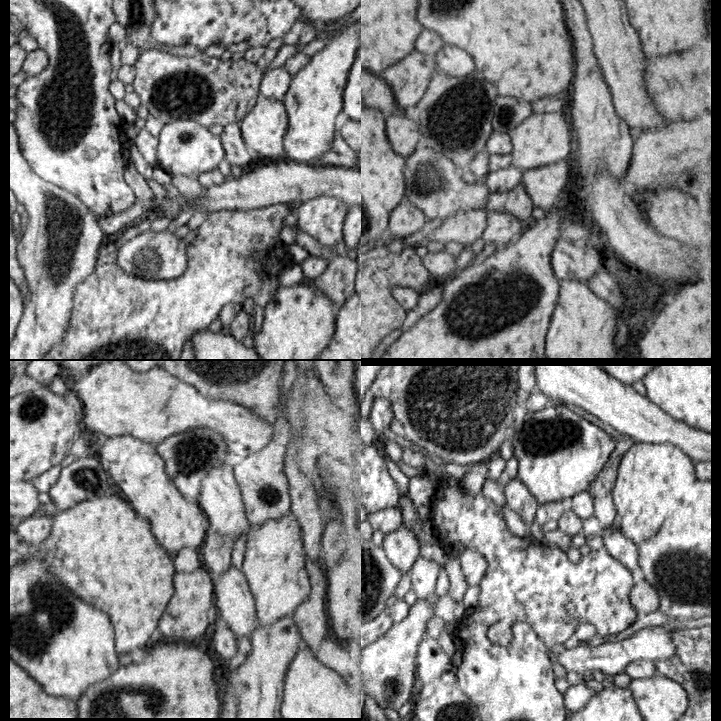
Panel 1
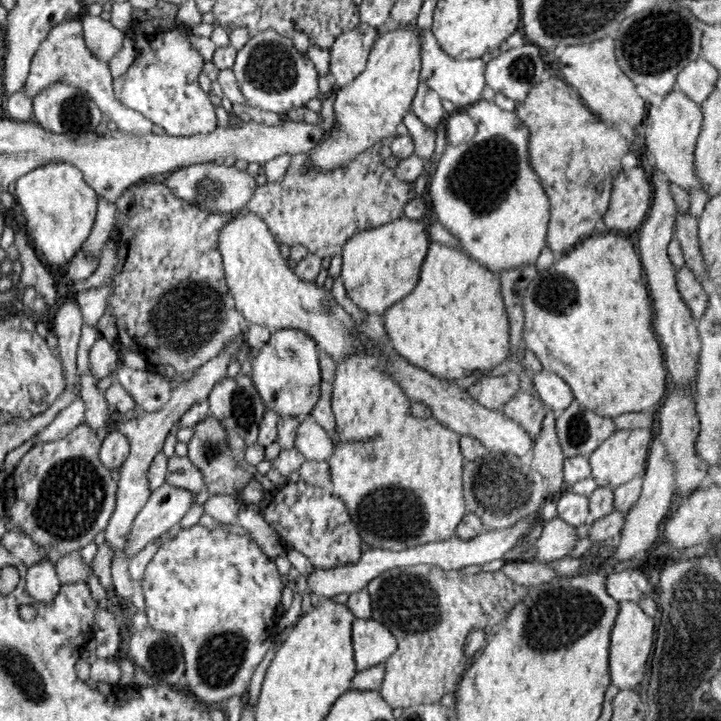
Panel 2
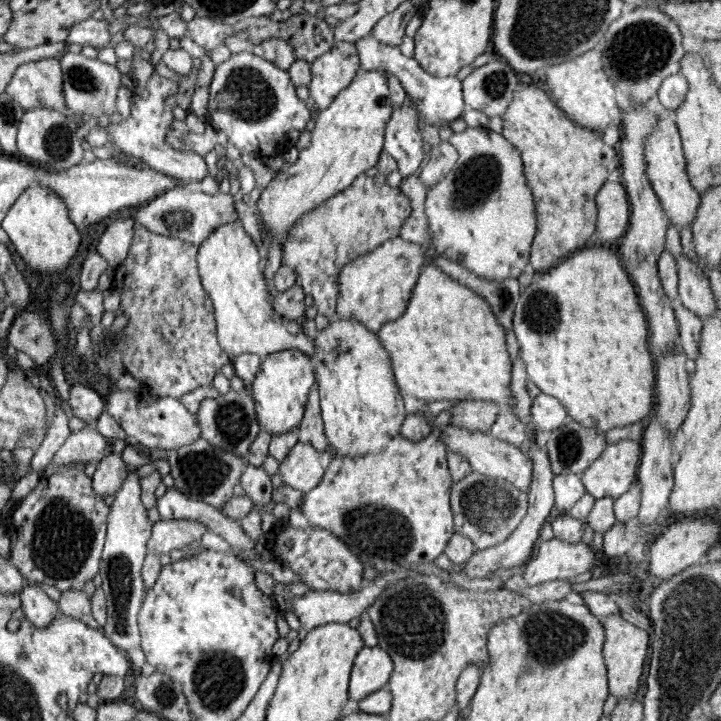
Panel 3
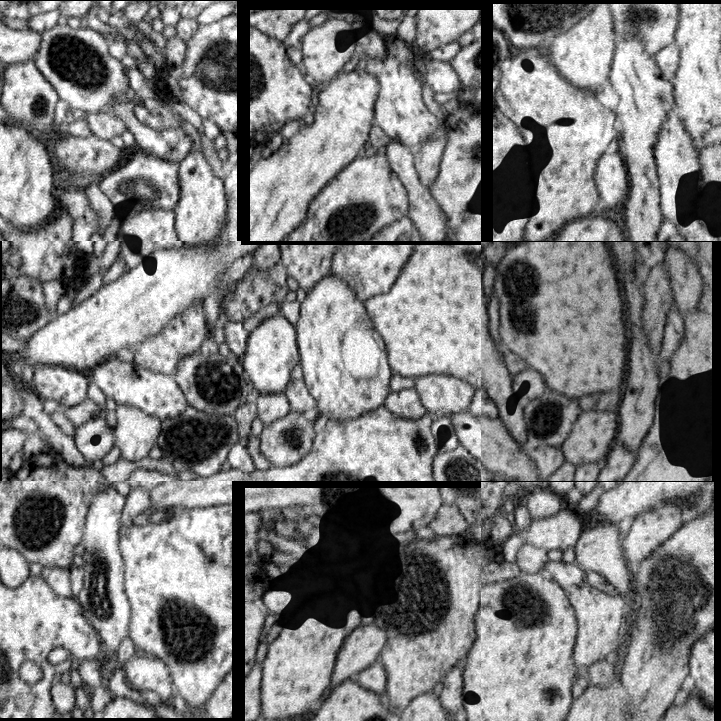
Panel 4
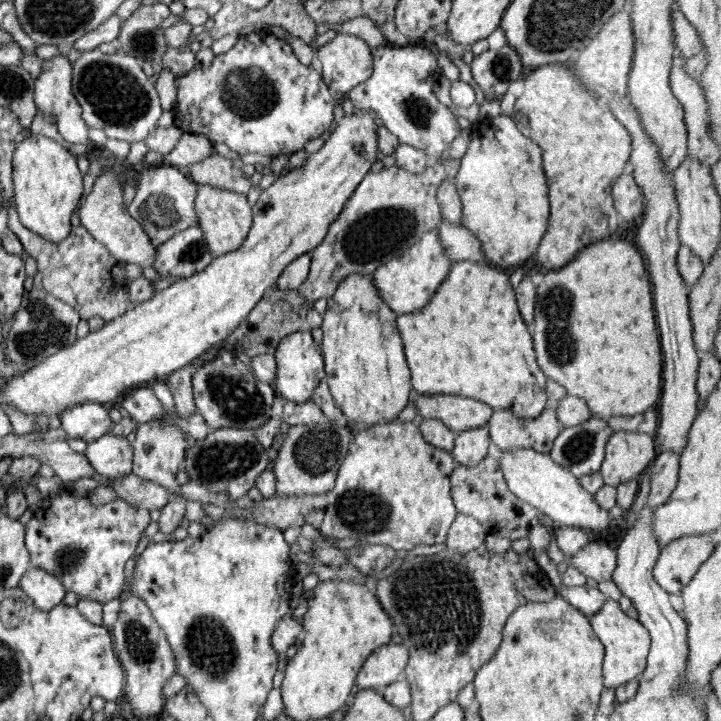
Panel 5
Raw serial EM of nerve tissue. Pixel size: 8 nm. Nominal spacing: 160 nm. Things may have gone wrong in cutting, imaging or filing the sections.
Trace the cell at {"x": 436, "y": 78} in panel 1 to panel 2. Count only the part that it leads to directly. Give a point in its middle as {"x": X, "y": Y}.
{"x": 528, "y": 410}

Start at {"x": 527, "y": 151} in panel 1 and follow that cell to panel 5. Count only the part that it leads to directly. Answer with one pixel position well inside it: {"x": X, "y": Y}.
{"x": 627, "y": 454}

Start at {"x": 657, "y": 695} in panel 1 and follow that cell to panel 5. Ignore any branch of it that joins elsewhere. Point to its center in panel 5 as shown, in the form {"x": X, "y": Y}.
{"x": 388, "y": 663}

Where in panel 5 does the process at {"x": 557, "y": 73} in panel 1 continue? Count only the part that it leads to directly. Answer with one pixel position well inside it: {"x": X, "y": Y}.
{"x": 595, "y": 332}

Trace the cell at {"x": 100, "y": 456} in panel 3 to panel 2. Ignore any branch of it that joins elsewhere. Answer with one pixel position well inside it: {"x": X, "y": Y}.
{"x": 66, "y": 421}

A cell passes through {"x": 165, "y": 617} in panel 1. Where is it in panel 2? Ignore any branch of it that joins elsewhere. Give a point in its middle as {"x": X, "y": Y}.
{"x": 631, "y": 198}

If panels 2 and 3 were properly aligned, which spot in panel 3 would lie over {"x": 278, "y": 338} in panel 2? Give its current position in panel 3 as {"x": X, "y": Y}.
{"x": 261, "y": 369}

